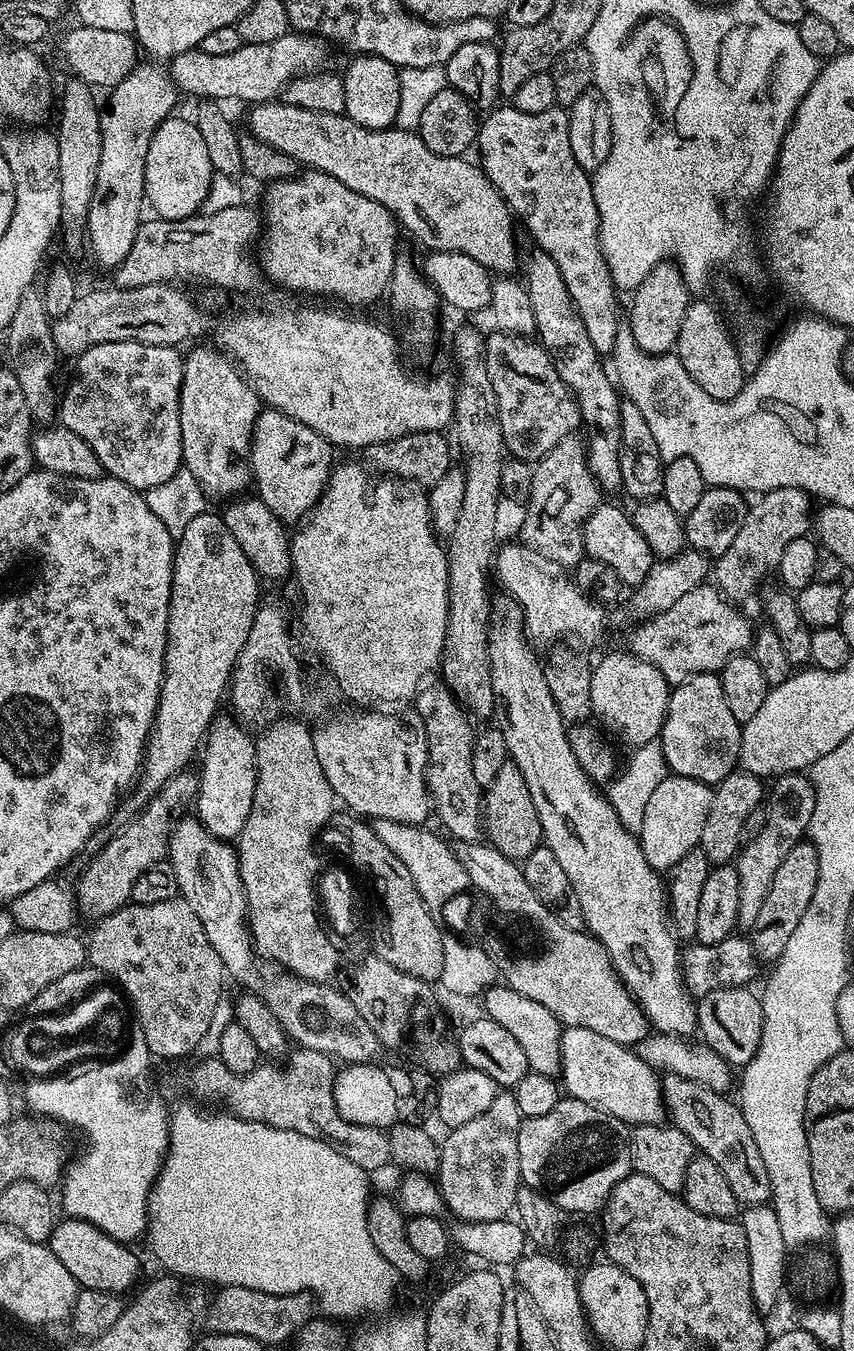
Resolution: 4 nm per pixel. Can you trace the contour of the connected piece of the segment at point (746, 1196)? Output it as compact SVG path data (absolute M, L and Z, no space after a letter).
M665 1075L662 1087L664 1107L671 1123L694 1142L699 1155L710 1158L726 1174L726 1182L730 1182L730 1190L734 1190L734 1198L738 1198L740 1205L768 1204L772 1199L770 1178L739 1103L735 1099L727 1100L729 1097L723 1092L715 1092L681 1076Z

